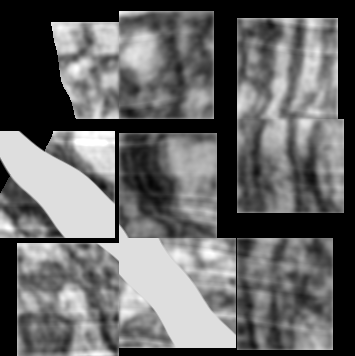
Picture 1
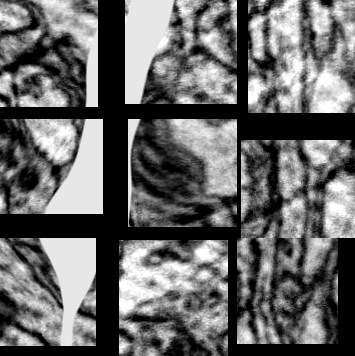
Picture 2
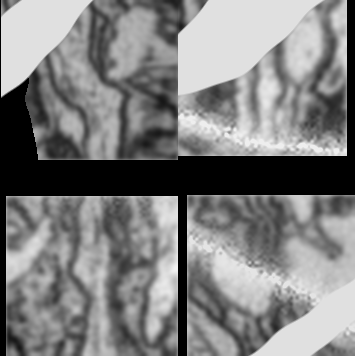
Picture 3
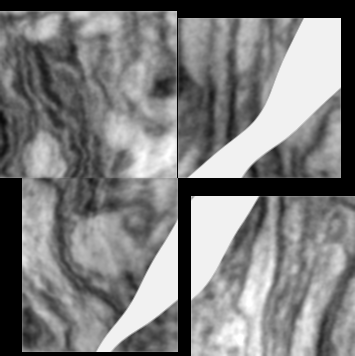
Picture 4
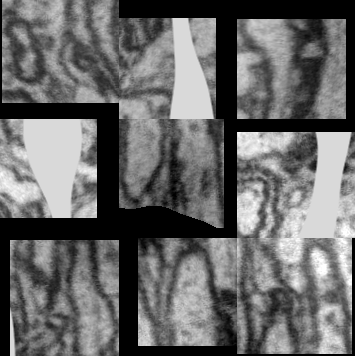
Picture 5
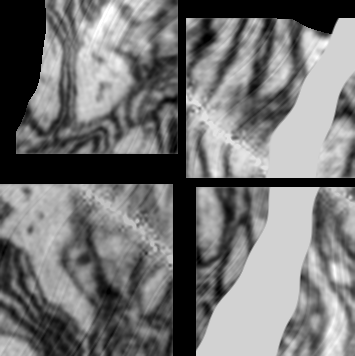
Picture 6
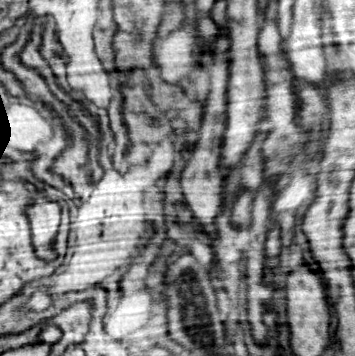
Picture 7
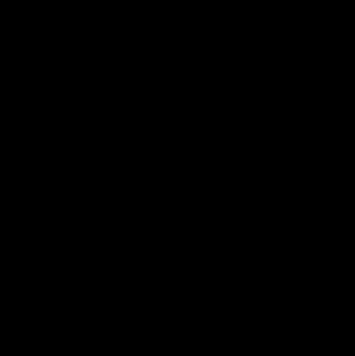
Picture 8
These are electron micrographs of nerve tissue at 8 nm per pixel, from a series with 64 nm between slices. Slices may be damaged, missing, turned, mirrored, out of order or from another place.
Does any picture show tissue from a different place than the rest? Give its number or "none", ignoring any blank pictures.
none

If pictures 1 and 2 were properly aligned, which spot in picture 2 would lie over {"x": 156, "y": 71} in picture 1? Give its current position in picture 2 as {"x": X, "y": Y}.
{"x": 171, "y": 54}

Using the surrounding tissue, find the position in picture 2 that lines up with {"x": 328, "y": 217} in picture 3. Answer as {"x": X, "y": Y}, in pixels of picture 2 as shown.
{"x": 199, "y": 92}

